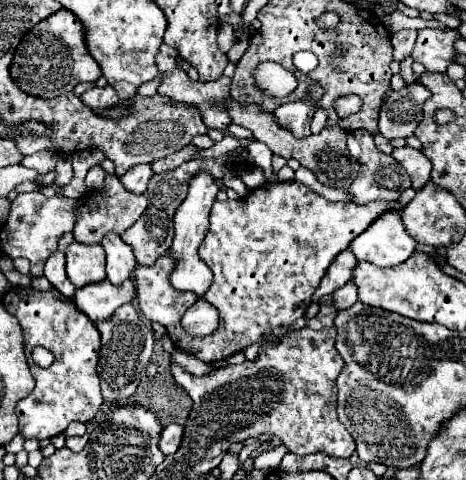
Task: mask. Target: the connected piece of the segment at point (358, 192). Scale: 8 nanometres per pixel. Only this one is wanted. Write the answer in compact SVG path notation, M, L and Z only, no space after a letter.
M360 129L348 135L348 151L352 157L360 159L360 173L356 177L356 181L348 187L348 191L354 197L354 203L364 205L370 201L396 201L404 189L408 189L412 185L408 173L402 169L402 165L398 161L394 161L390 155L384 155L376 149L374 145L374 137Z

